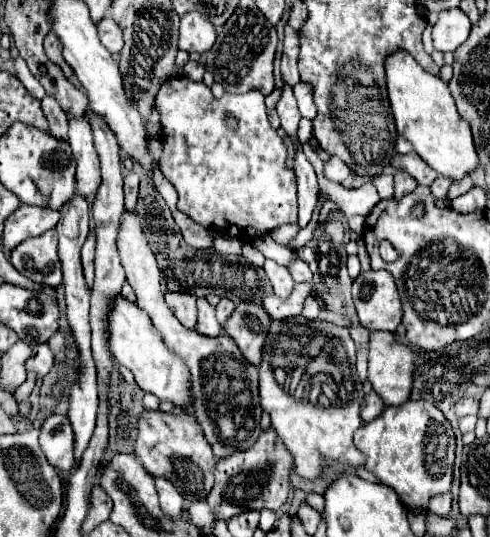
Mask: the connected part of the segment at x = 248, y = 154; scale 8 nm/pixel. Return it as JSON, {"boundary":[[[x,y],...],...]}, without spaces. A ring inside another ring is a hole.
{"boundary":[[[172,77],[160,87],[156,95],[156,105],[162,115],[164,135],[164,153],[160,161],[166,177],[178,191],[178,209],[182,213],[186,213],[190,219],[194,219],[206,229],[226,229],[226,235],[240,237],[246,241],[268,235],[274,227],[296,223],[296,177],[294,171],[284,167],[286,145],[268,121],[264,95],[260,91],[248,91],[246,95],[224,93],[220,99],[210,99],[210,87],[206,87],[204,81]],[[228,115],[238,121],[236,129],[230,129],[226,125]]]}

